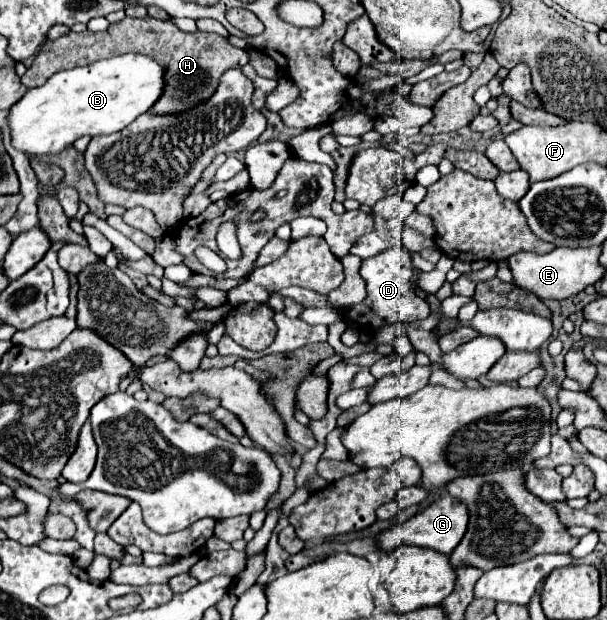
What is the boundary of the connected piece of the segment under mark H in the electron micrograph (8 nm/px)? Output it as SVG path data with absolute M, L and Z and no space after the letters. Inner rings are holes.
M124 17L120 23L110 25L102 33L68 33L54 43L44 43L42 51L34 57L32 67L22 75L22 85L40 87L46 79L58 71L72 69L78 65L90 65L100 59L124 55L124 53L142 53L162 61L166 65L166 89L162 97L152 105L148 113L168 115L194 109L202 101L208 101L218 87L218 81L226 69L242 67L248 63L248 53L228 43L228 39L216 33L182 33L172 23L160 19L130 19Z

